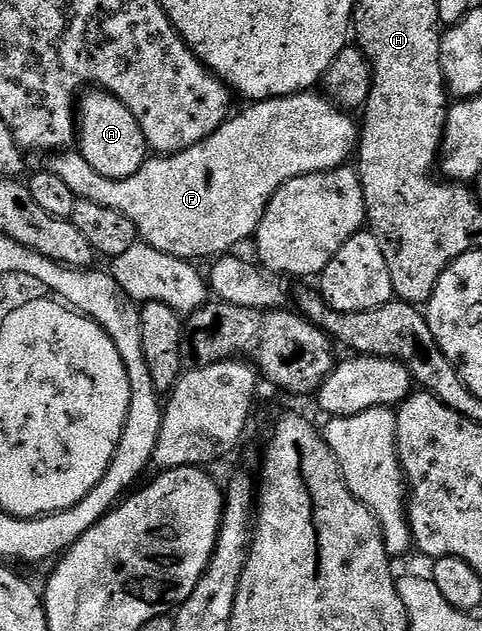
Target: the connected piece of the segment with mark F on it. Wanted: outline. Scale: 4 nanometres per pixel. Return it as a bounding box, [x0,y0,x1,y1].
[46,91,358,262]

